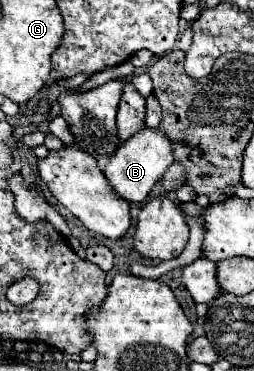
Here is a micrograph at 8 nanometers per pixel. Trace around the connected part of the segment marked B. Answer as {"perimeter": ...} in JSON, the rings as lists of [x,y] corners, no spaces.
{"perimeter":[[[144,128],[132,138],[128,138],[110,158],[108,164],[104,166],[104,176],[108,184],[112,186],[112,192],[128,202],[144,202],[152,186],[162,178],[162,174],[168,170],[168,166],[174,162],[172,156],[172,144],[166,138],[164,132]]]}

